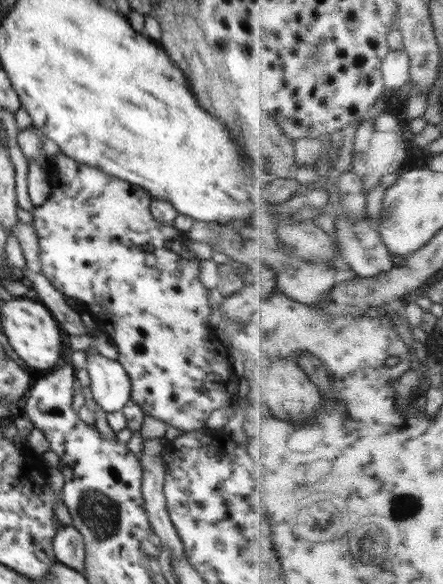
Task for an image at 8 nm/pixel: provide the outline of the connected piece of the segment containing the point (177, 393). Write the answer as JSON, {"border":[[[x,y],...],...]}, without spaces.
{"border":[[[58,150],[53,152],[53,168],[49,168],[47,173],[51,186],[50,198],[41,206],[35,207],[33,214],[33,225],[40,246],[38,257],[42,264],[42,274],[46,275],[46,279],[50,280],[66,296],[73,298],[94,316],[99,316],[102,323],[112,323],[113,327],[104,327],[104,325],[98,325],[98,327],[102,331],[107,331],[106,335],[115,342],[119,353],[117,360],[129,374],[128,378],[131,381],[131,399],[142,407],[144,415],[164,420],[167,425],[180,424],[188,431],[209,426],[220,418],[221,410],[228,406],[230,399],[238,397],[240,379],[234,376],[232,368],[228,364],[228,349],[208,324],[210,313],[213,311],[211,307],[213,300],[208,298],[209,289],[199,280],[201,259],[188,250],[187,236],[173,227],[173,224],[159,223],[150,212],[151,197],[148,192],[128,181],[108,175],[96,167],[79,163]]]}

